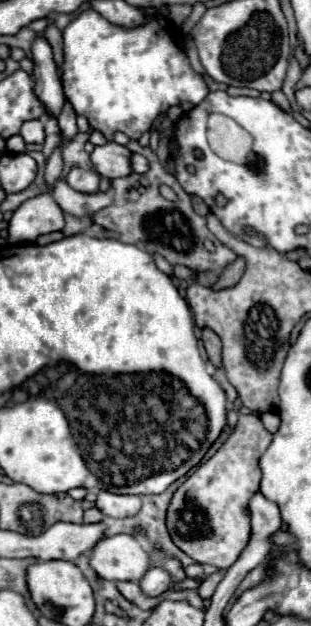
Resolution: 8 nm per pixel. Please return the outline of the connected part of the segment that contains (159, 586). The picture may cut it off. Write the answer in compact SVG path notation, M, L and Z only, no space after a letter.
M159 566L149 568L149 572L147 572L147 574L143 576L143 580L139 582L139 586L143 588L143 592L145 592L147 596L157 596L157 594L165 592L167 588L171 588L171 584L173 584L171 574L169 574L167 570L159 568Z

